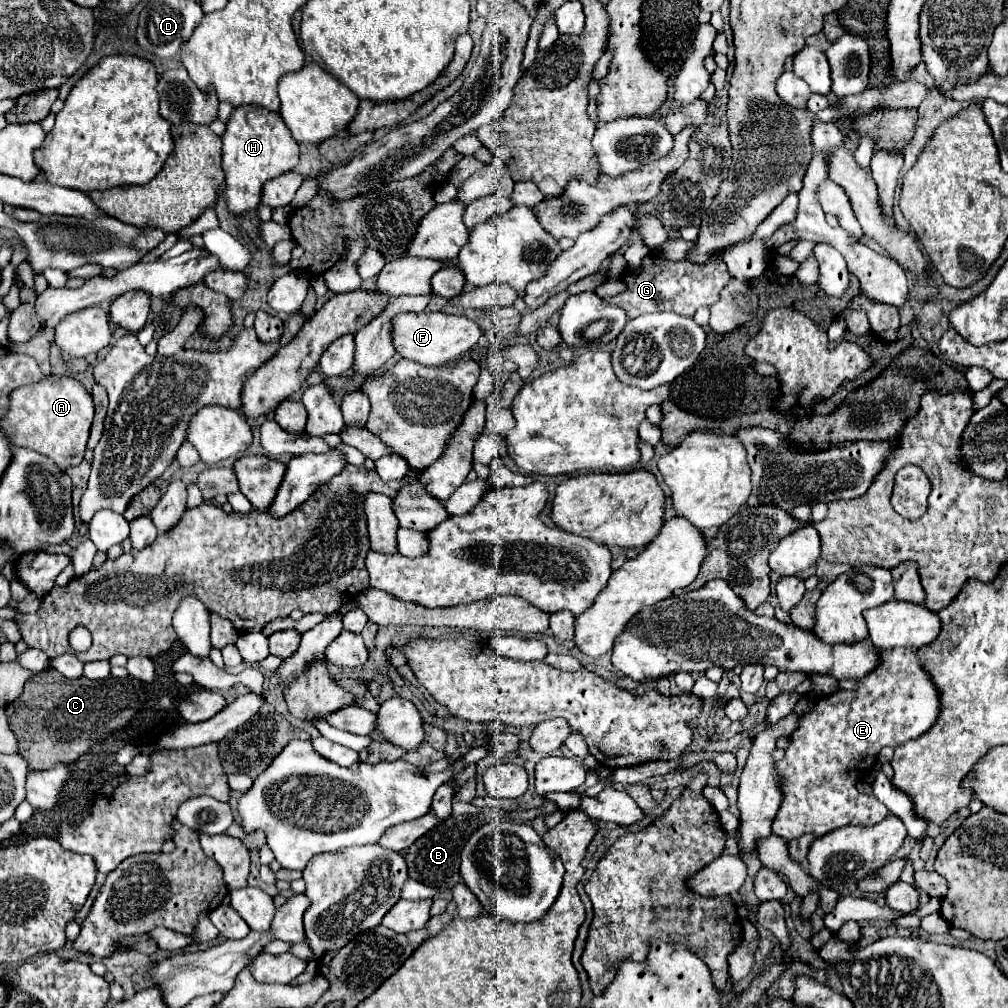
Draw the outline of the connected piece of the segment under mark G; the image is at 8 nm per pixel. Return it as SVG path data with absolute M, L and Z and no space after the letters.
M648 253L642 259L640 267L628 267L628 271L624 273L622 281L626 283L626 291L614 297L606 297L606 301L622 307L628 313L628 319L658 311L672 311L692 317L698 307L710 307L720 299L720 291L728 283L728 279L728 267L720 259L712 259L708 261L708 265L690 265L690 261L668 261L658 253Z

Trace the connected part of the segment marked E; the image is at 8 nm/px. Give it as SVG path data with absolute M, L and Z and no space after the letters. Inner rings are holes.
M878 649L880 663L864 679L858 681L854 691L838 689L832 695L820 697L812 707L812 713L800 717L798 729L790 735L790 745L780 763L776 763L778 785L782 789L782 805L772 821L772 831L784 841L798 839L802 835L822 837L840 827L864 825L872 827L888 817L888 809L876 799L866 797L856 789L858 779L866 779L876 765L876 757L884 747L900 747L928 733L940 717L940 697L936 683L928 677L920 665L914 649Z

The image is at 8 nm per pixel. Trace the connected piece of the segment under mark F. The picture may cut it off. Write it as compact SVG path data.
M400 313L394 317L394 347L396 351L410 361L434 367L442 365L454 357L460 357L464 351L476 347L484 331L482 327L466 315L448 315L448 313Z

